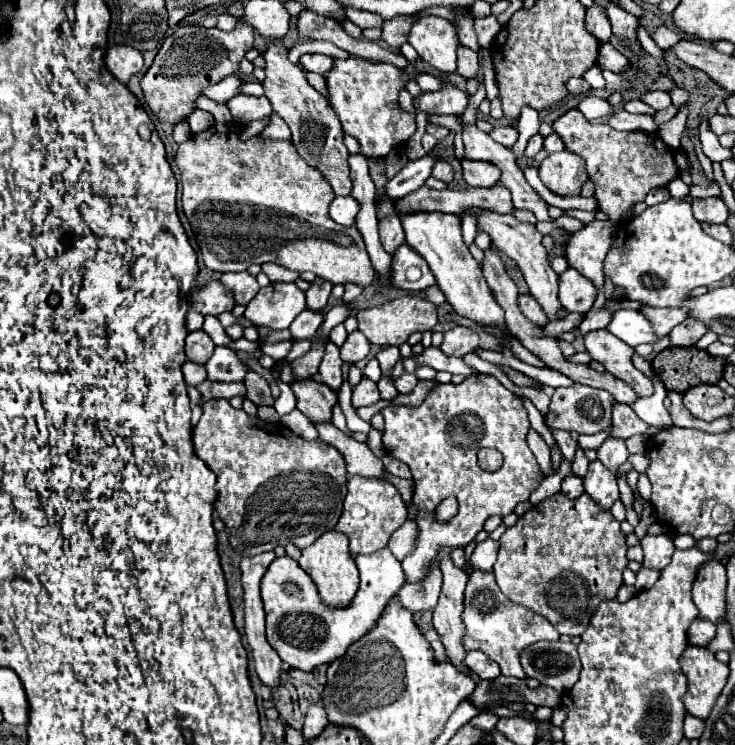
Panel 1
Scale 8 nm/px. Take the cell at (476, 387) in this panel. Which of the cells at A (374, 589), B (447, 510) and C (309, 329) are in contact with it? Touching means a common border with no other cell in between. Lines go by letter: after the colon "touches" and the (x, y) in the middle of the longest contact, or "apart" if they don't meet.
A: touches (402, 570)
B: touches (439, 505)
C: apart

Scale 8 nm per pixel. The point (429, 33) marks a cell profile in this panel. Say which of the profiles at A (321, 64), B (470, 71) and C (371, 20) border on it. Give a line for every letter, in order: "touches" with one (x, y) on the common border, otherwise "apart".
A: apart
B: touches (456, 59)
C: apart

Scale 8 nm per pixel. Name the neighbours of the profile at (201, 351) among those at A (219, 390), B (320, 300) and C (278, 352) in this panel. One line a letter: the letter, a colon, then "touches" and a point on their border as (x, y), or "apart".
A: apart
B: apart
C: apart

